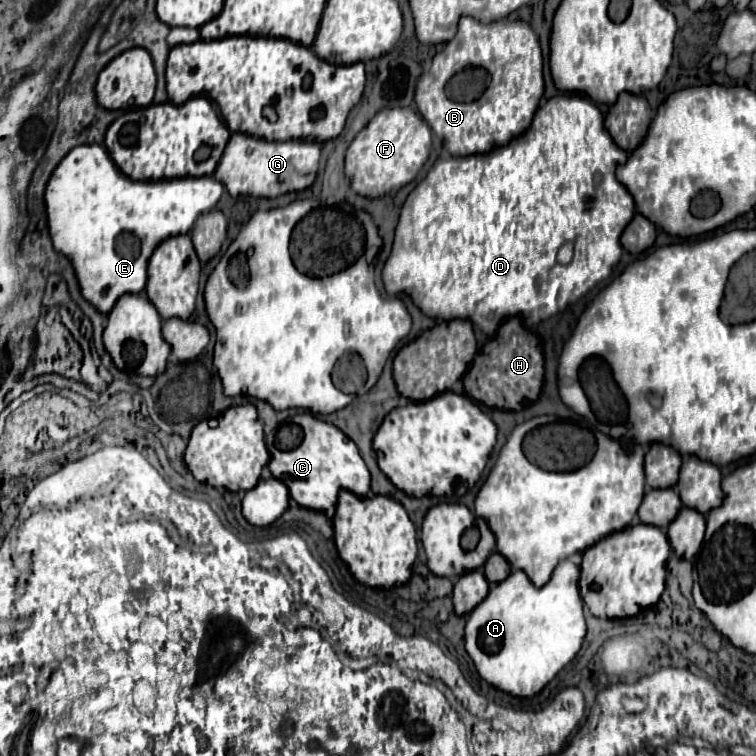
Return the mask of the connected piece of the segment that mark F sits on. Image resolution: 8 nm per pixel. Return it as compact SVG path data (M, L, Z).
M410 107L382 109L374 119L354 137L346 153L346 177L352 189L364 197L382 197L398 191L422 169L432 145L432 131L422 115Z

